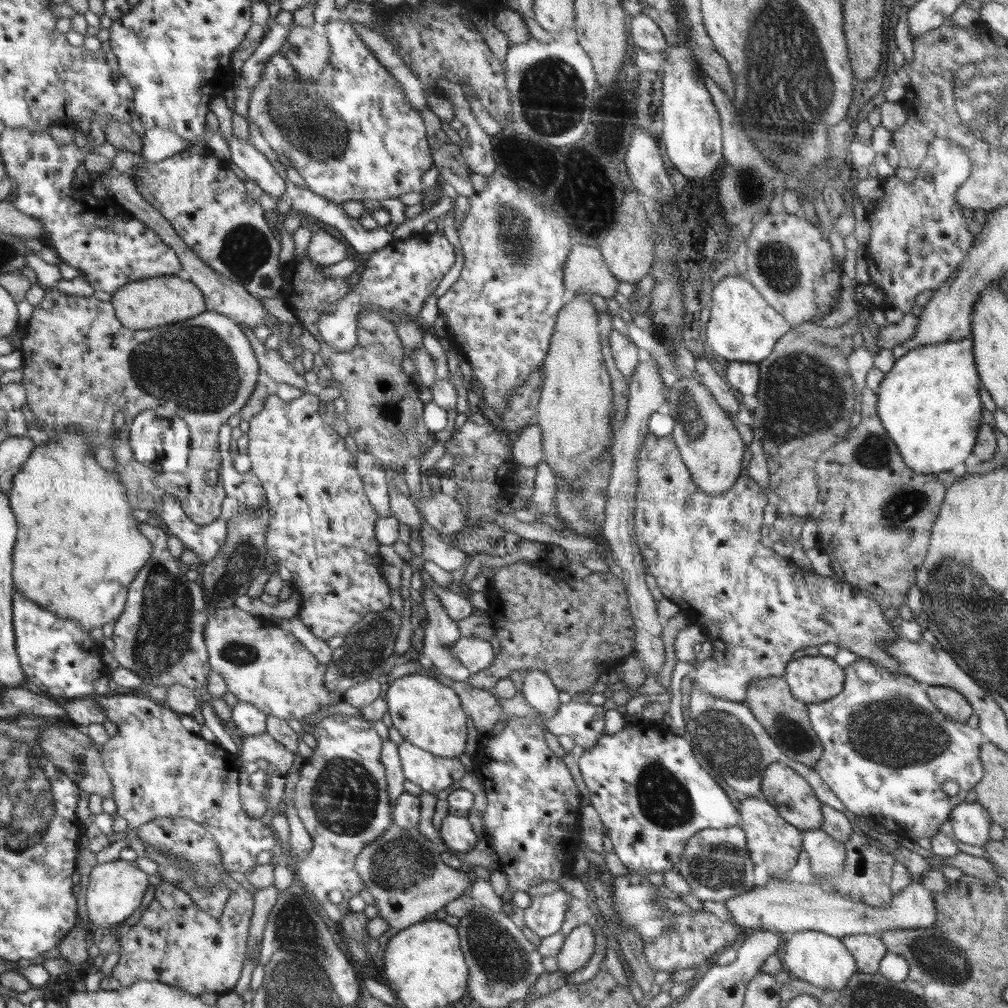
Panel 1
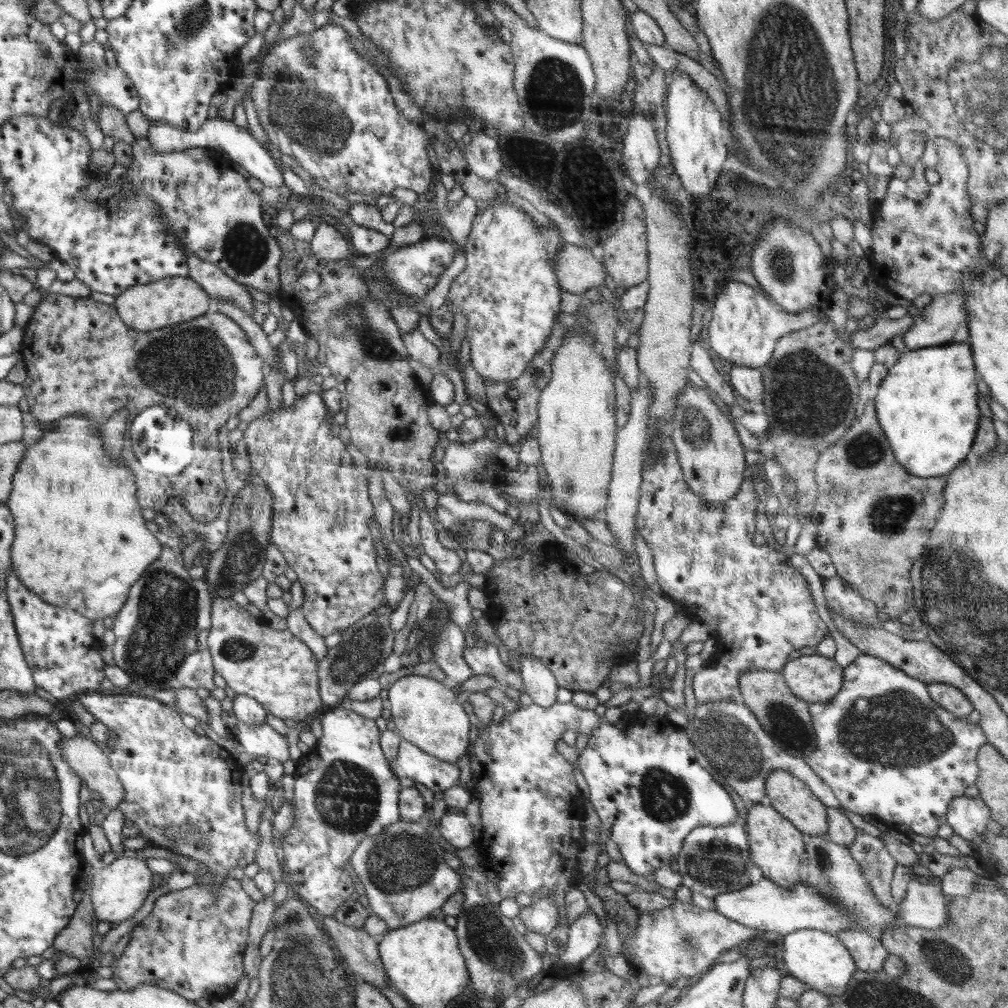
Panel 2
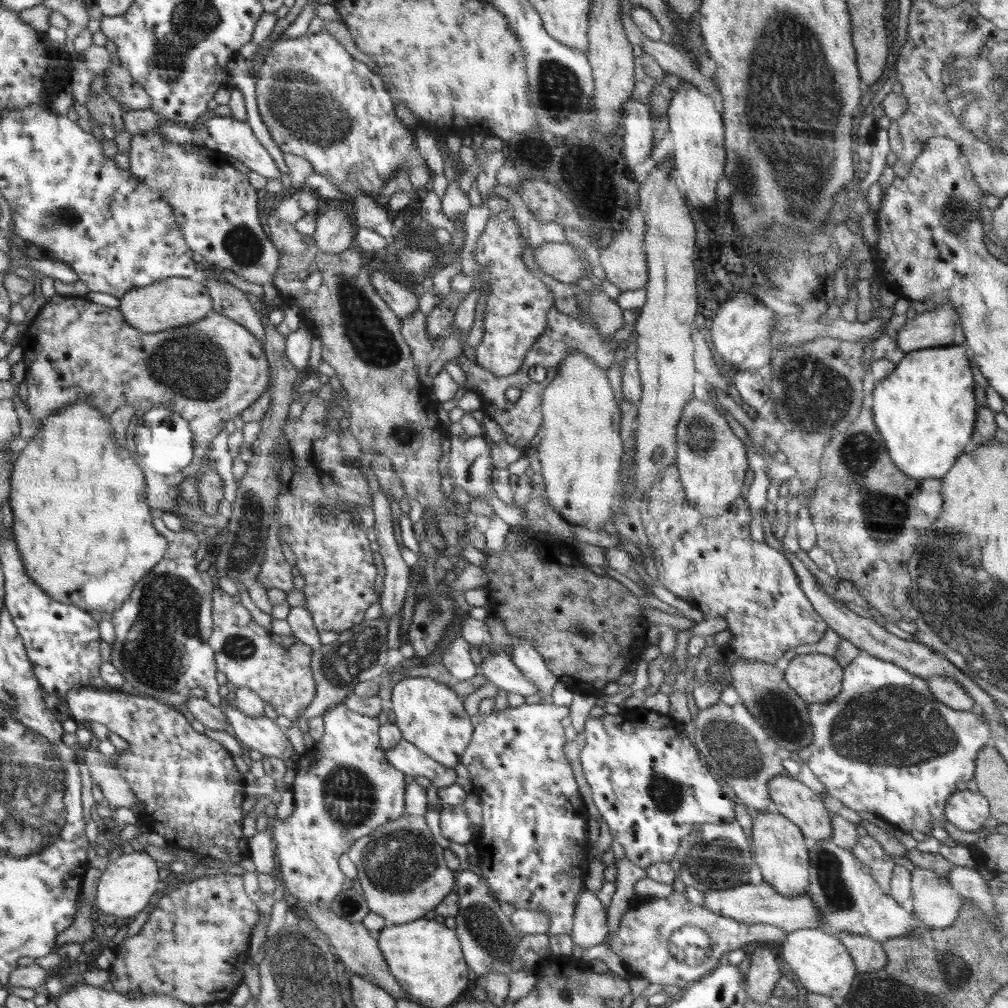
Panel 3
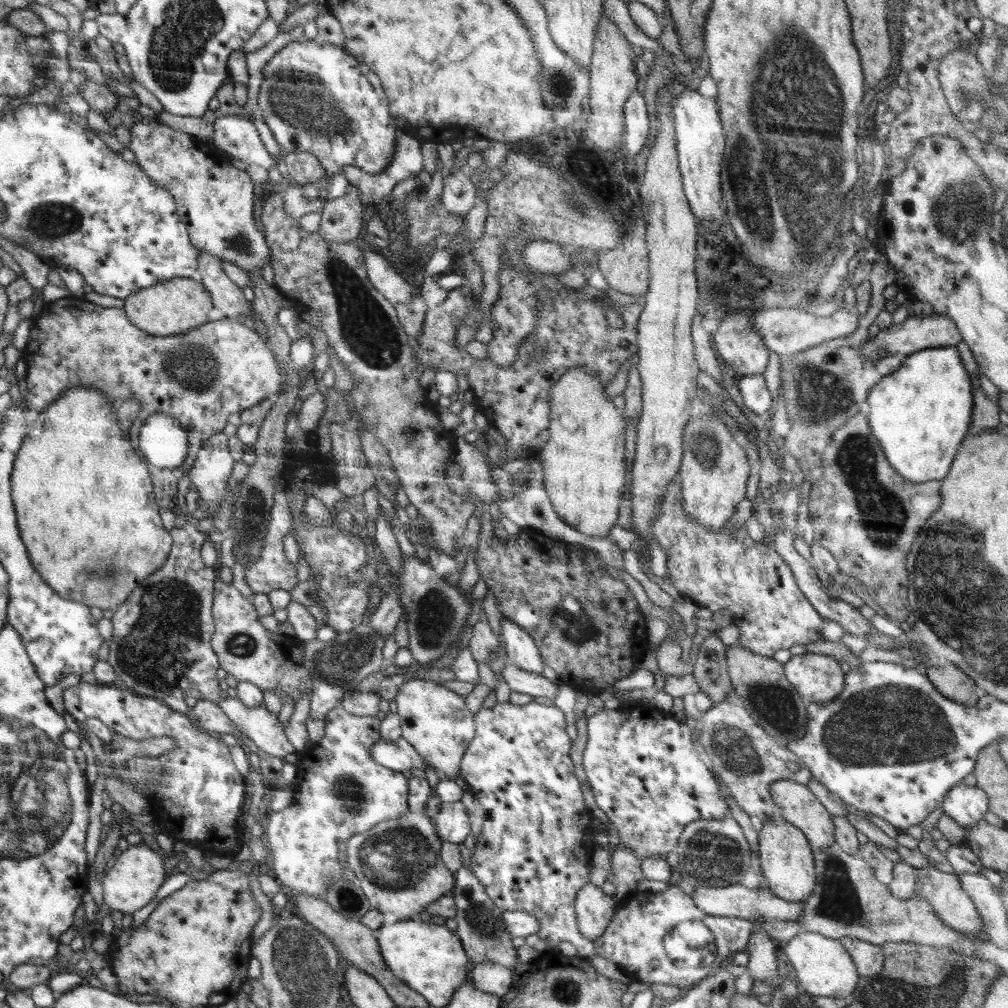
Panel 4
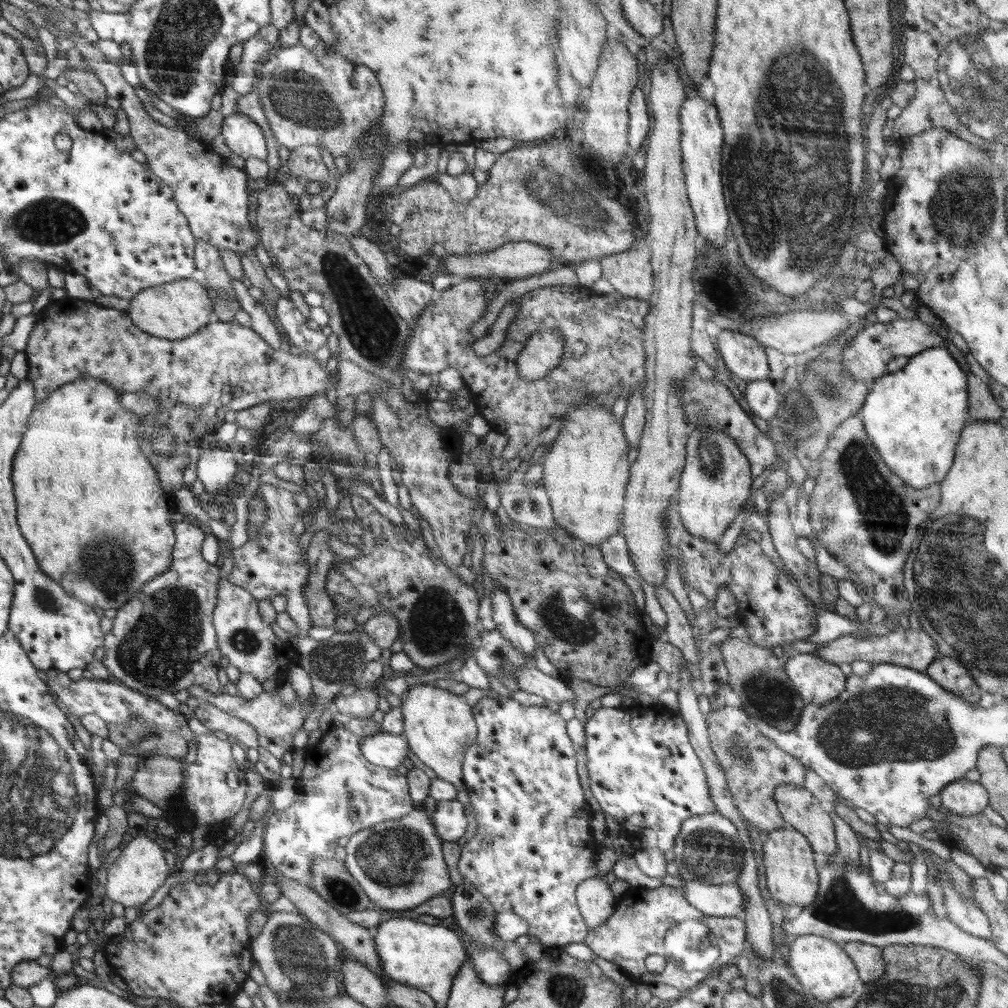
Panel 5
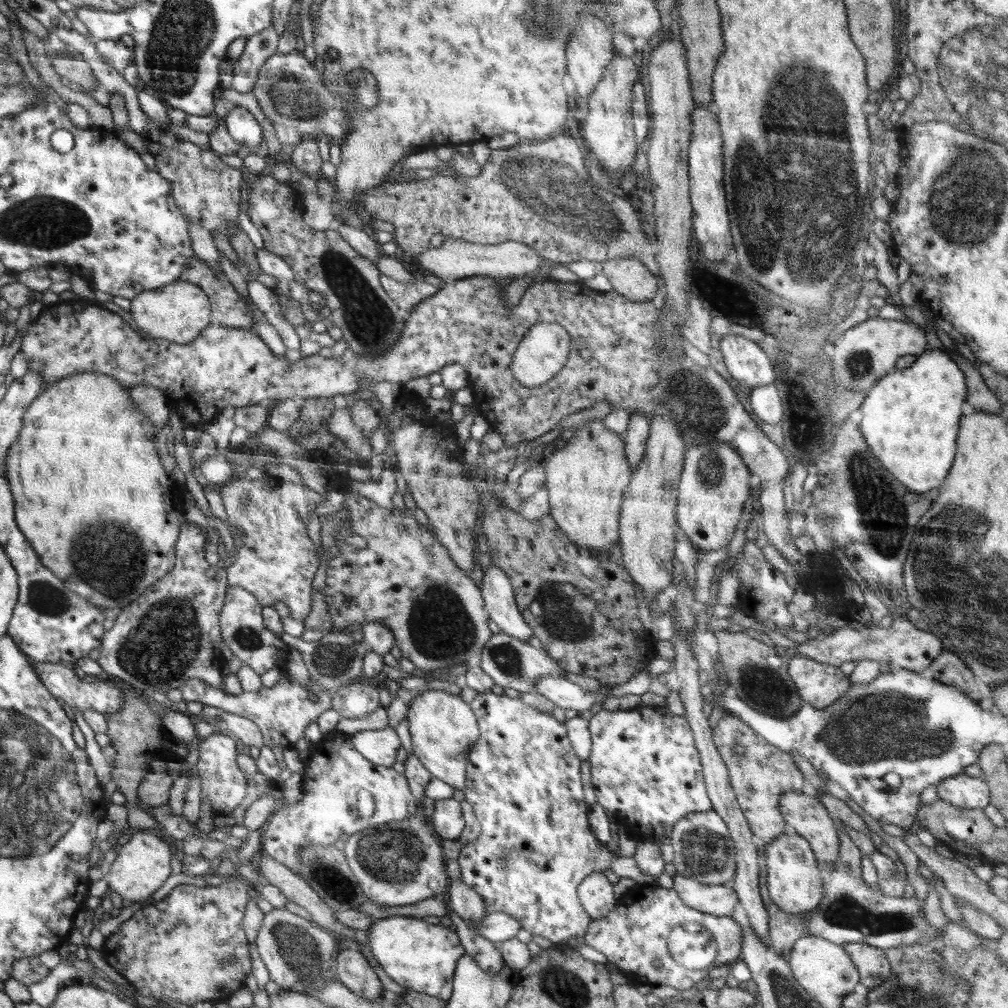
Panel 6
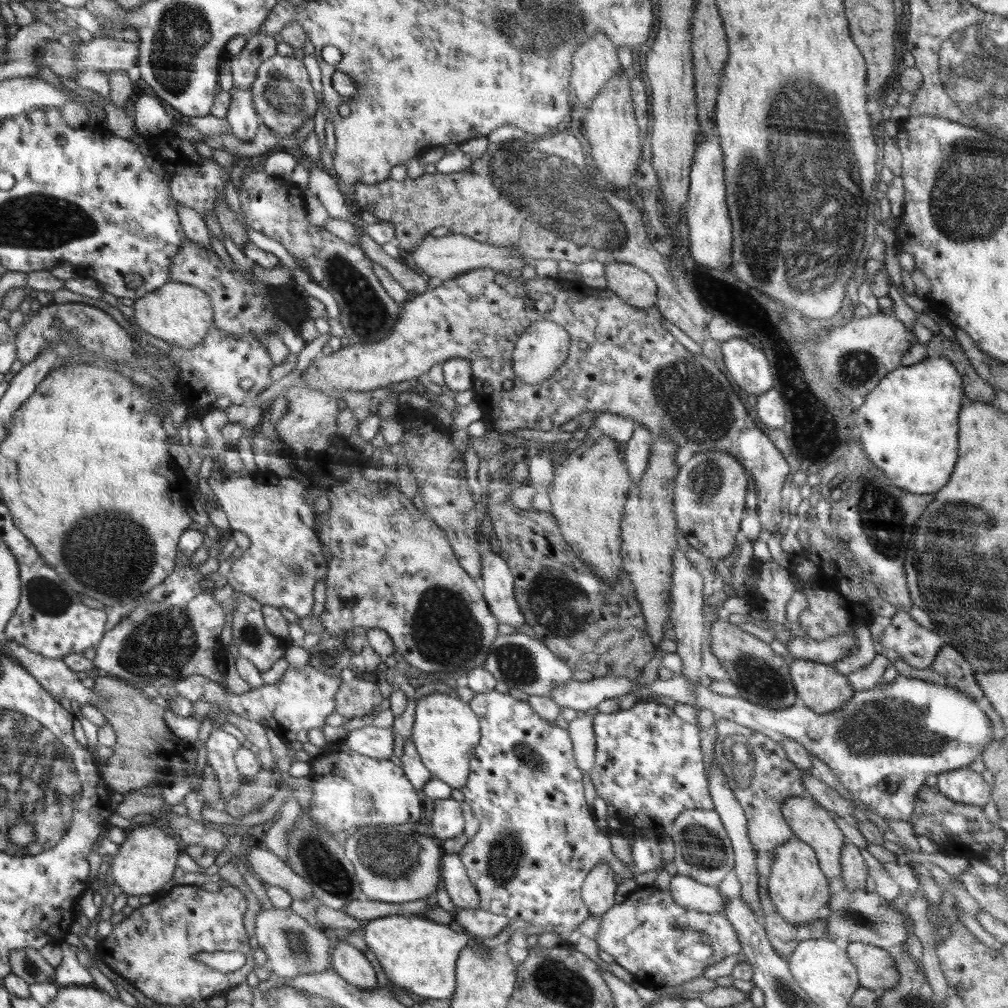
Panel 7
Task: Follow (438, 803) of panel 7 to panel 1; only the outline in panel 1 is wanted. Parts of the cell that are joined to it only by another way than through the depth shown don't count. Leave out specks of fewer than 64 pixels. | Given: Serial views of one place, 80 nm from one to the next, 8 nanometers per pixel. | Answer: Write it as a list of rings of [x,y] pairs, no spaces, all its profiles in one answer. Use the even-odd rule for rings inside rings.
[[[453,814],[443,819],[439,832],[450,849],[461,853],[472,851],[479,839],[466,817]]]

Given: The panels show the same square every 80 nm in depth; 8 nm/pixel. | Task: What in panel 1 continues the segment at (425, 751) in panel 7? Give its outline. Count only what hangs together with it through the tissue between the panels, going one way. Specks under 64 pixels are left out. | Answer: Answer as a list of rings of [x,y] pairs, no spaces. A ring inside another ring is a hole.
[[[422,674],[404,675],[396,680],[392,680],[386,692],[387,711],[392,716],[392,723],[398,730],[404,741],[422,748],[438,757],[458,758],[465,752],[467,744],[467,715],[464,713],[462,696],[456,688],[444,684],[431,676]]]

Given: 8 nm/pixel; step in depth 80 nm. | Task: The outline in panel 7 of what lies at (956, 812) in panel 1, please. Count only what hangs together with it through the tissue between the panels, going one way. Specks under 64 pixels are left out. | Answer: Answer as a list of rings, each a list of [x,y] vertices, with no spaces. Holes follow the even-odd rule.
[[[968,767],[938,775],[938,792],[958,804],[984,807],[991,801],[991,786]]]

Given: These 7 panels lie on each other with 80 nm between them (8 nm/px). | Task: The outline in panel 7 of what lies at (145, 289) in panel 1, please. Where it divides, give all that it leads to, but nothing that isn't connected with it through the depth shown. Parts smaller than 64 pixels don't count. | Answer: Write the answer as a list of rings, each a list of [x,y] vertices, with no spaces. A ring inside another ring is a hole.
[[[170,281],[134,302],[135,323],[140,329],[180,348],[194,348],[203,341],[212,326],[211,298],[206,292],[182,282]]]

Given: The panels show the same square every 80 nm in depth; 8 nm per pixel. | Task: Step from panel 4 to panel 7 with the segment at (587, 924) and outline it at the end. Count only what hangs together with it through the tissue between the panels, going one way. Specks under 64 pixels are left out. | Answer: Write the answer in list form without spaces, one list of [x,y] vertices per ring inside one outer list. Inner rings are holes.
[[[604,862],[594,866],[581,886],[581,897],[591,914],[602,916],[610,910],[616,894],[615,872]]]

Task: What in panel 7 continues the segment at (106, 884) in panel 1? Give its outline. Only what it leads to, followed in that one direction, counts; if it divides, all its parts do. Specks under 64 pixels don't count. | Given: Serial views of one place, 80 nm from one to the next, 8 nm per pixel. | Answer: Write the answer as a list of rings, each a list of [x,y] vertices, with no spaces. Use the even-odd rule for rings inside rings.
[[[153,823],[134,826],[134,830],[119,845],[118,854],[113,856],[109,880],[113,884],[118,884],[128,895],[152,895],[152,892],[160,890],[166,882],[172,880],[172,872],[176,868],[178,854],[180,854],[178,844],[168,830],[154,826]]]

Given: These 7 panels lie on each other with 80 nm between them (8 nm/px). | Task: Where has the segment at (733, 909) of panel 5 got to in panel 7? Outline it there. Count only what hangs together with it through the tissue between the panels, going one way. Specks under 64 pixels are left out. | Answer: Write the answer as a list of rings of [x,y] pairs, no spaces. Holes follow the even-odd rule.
[[[681,874],[672,877],[668,891],[676,904],[704,913],[722,913],[727,901],[718,886],[705,885]]]

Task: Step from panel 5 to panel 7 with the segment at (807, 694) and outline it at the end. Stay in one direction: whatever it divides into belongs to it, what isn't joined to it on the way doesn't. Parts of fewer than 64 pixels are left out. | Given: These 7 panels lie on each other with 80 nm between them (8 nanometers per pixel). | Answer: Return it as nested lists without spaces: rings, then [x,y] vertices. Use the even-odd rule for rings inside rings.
[[[798,658],[789,665],[789,673],[797,698],[816,714],[832,713],[854,696],[847,676],[837,671],[834,664]]]

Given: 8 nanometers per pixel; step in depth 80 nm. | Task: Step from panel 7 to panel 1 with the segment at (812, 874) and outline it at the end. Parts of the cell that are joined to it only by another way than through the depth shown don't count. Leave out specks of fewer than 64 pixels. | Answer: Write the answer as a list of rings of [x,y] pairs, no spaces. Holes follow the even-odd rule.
[[[756,797],[740,800],[739,810],[741,821],[740,826],[746,835],[749,857],[754,865],[764,864],[768,868],[768,874],[776,877],[776,880],[784,881],[790,870],[797,864],[799,855],[803,852],[802,830],[792,826],[782,818],[778,811],[767,801],[762,802]]]

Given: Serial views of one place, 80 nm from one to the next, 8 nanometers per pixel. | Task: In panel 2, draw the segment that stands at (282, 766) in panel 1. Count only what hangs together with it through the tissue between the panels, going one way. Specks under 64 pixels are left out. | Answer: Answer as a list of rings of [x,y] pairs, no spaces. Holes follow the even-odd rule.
[[[238,722],[238,733],[233,736],[238,747],[243,750],[244,758],[265,757],[276,758],[284,763],[289,758],[289,742],[282,738],[272,726],[260,724],[260,726],[248,726]]]

